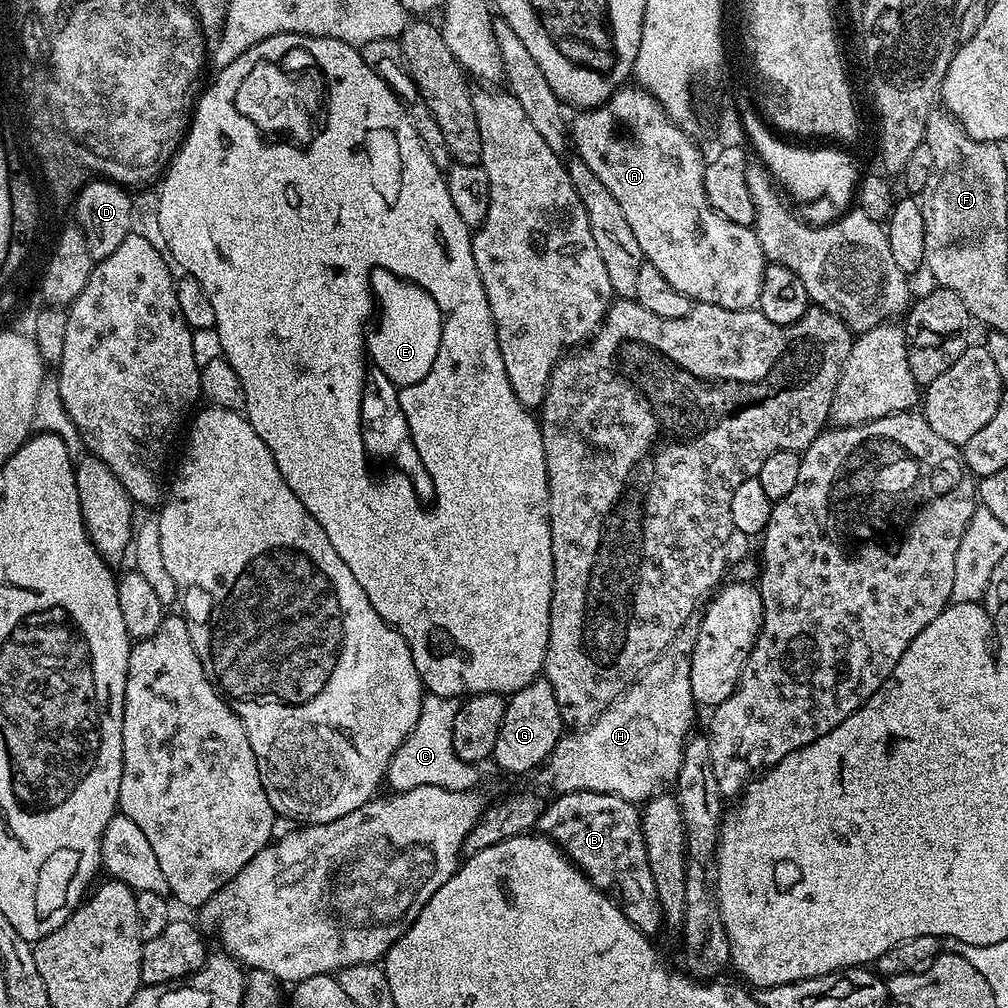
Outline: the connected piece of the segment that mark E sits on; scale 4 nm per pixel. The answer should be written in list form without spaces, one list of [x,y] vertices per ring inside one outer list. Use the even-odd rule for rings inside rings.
[[[385,268],[374,269],[373,274],[376,275],[376,292],[380,292],[384,299],[384,312],[375,317],[367,333],[367,359],[376,363],[375,371],[392,376],[392,380],[400,380],[400,384],[412,384],[412,380],[420,380],[424,372],[429,372],[434,366],[434,358],[438,358],[442,334],[438,327],[436,303],[429,292],[403,276],[395,276]],[[423,320],[424,329],[420,329]]]

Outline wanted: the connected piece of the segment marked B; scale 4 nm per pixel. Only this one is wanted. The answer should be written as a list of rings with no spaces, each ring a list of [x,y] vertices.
[[[566,792],[557,795],[555,799],[540,815],[539,835],[548,837],[602,895],[609,896],[638,931],[649,938],[655,937],[655,932],[662,928],[662,913],[660,899],[655,893],[654,880],[651,878],[650,864],[647,862],[640,826],[641,811],[637,805],[626,798],[605,792]]]

